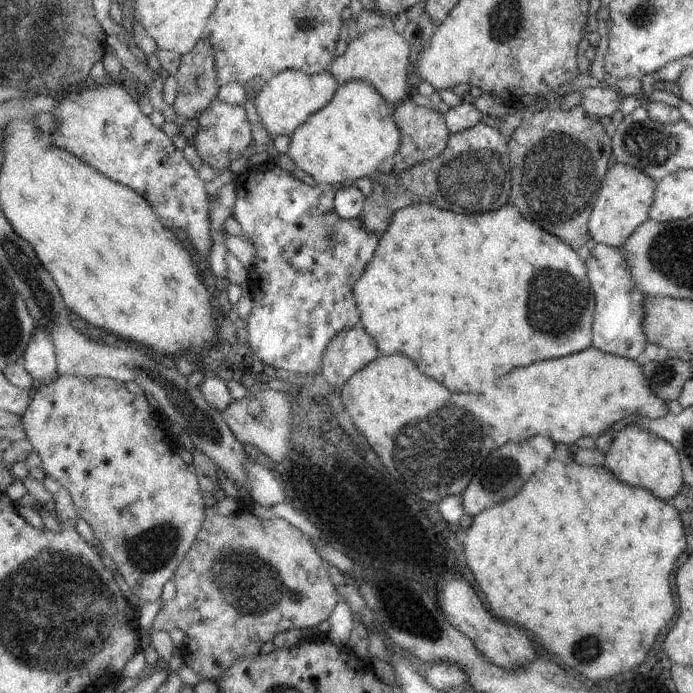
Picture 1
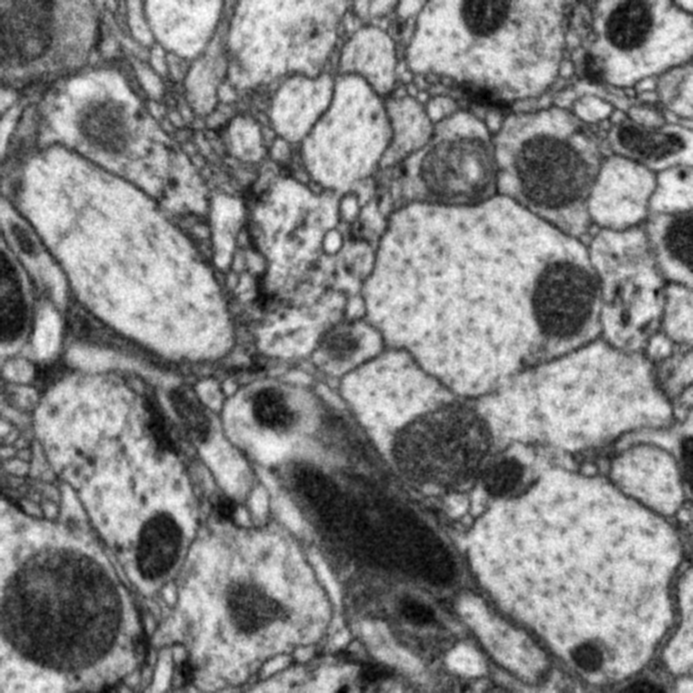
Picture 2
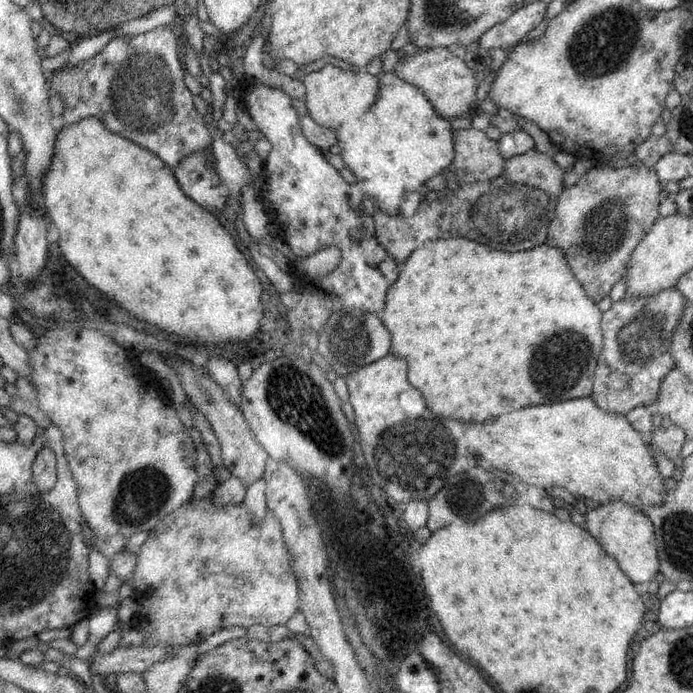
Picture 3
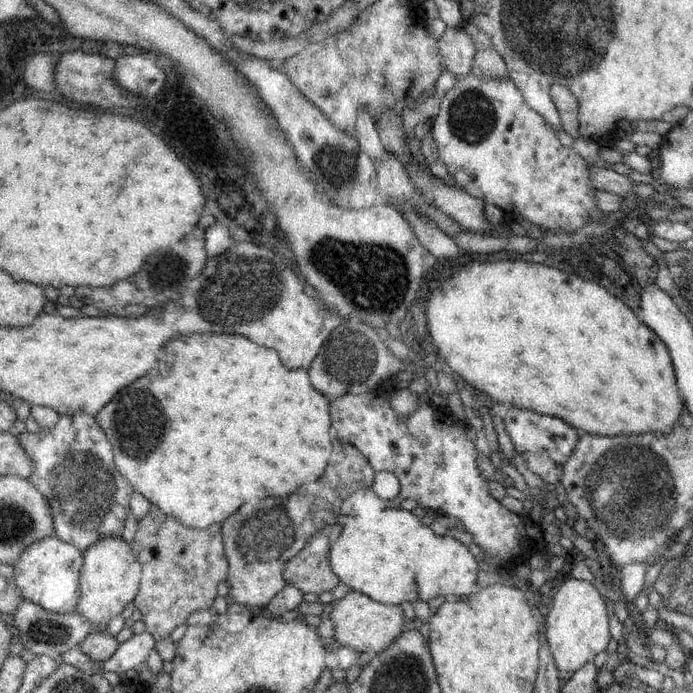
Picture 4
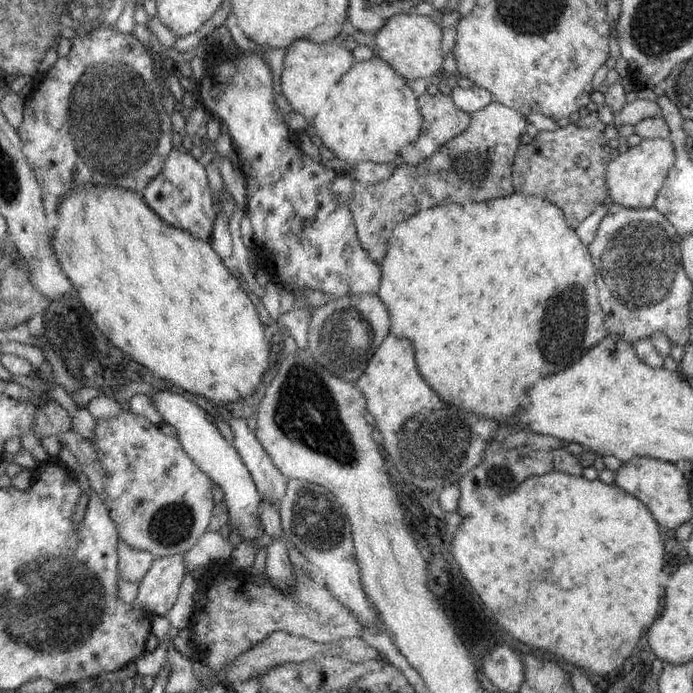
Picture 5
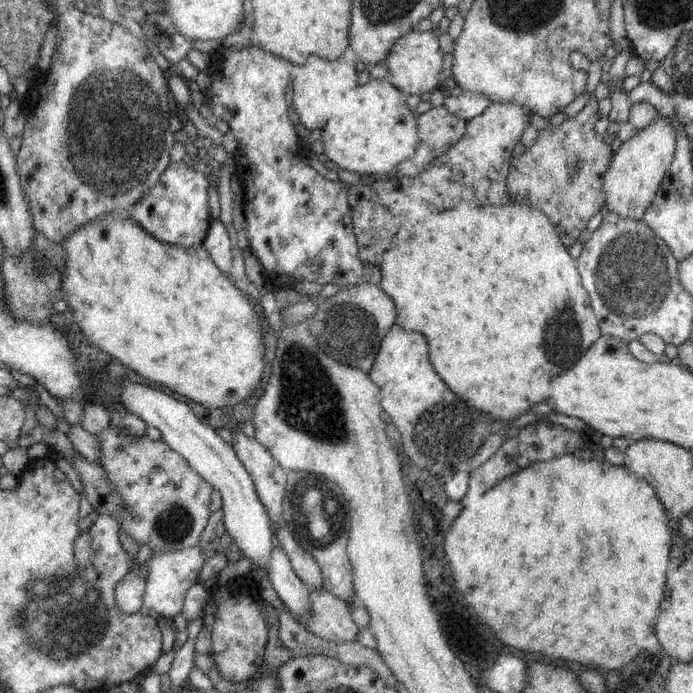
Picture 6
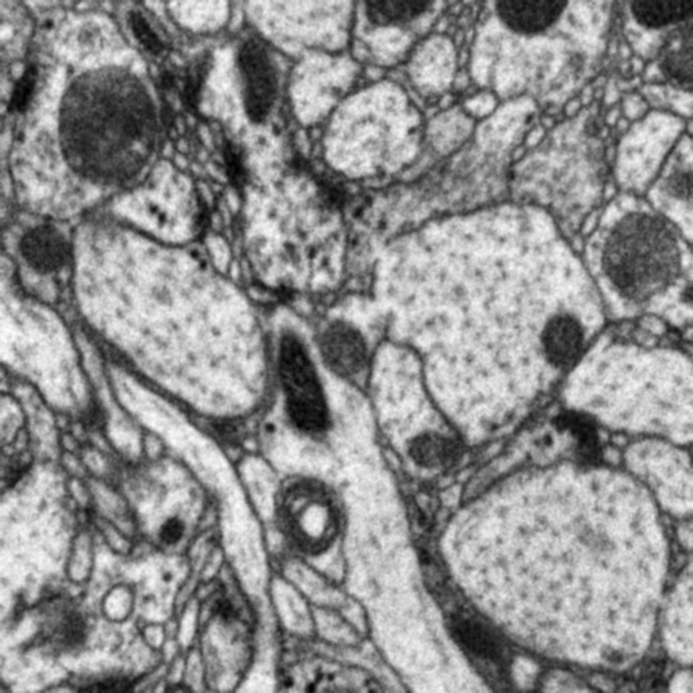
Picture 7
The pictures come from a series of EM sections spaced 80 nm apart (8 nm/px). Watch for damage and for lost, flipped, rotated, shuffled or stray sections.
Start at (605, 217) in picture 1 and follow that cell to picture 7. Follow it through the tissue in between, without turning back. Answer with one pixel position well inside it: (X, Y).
(637, 157)

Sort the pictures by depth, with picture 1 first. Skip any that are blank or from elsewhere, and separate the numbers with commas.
1, 2, 3, 4, 5, 6, 7

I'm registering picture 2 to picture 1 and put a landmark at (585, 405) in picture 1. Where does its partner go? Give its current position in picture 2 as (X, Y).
(584, 409)

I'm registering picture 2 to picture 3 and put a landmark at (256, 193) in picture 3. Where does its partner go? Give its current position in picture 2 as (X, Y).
(243, 227)

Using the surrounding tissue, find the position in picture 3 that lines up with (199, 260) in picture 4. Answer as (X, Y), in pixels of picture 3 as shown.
(437, 497)

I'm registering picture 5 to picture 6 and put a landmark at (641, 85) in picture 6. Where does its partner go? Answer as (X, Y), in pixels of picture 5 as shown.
(640, 102)

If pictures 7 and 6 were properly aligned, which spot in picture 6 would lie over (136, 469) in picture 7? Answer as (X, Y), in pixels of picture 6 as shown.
(139, 464)

